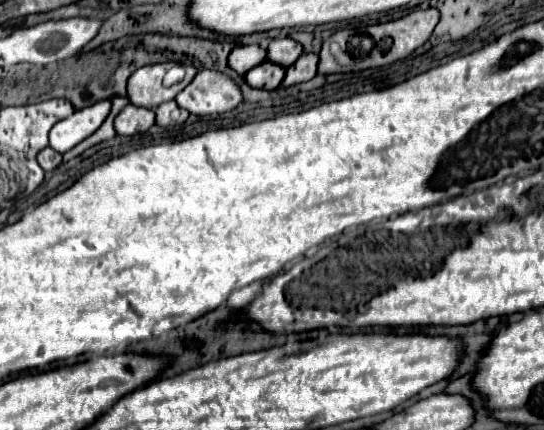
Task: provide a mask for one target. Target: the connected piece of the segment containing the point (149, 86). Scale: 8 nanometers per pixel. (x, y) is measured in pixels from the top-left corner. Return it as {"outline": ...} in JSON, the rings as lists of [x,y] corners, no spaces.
{"outline":[[[159,63],[159,65],[147,65],[147,67],[137,69],[129,77],[129,83],[127,83],[129,101],[137,107],[155,109],[161,103],[175,99],[175,95],[191,83],[197,69],[193,65],[186,65],[186,73],[182,81],[171,85],[171,87],[163,87],[163,77],[173,65],[175,63]]]}

